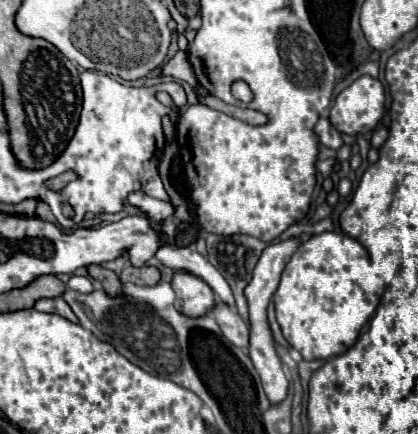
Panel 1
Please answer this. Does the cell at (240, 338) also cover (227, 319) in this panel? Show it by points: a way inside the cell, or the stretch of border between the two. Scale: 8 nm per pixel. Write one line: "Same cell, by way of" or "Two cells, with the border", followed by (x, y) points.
Same cell, by way of (237, 339), (235, 328)

